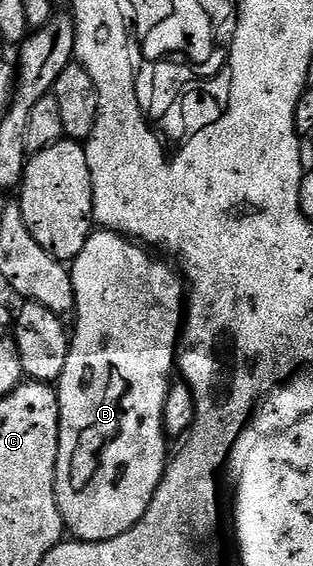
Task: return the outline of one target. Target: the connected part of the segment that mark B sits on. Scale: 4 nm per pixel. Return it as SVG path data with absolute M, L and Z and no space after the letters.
M99 228L91 233L85 248L81 248L81 252L69 266L75 289L73 318L76 322L75 330L73 326L73 333L69 338L71 351L65 360L65 368L57 383L59 391L59 451L57 452L57 468L55 469L55 495L66 533L72 539L81 542L104 542L129 532L129 528L133 528L133 524L137 524L137 520L141 520L141 516L145 516L145 512L161 484L163 474L167 471L169 439L163 430L163 413L165 412L165 396L169 396L169 388L177 370L179 339L183 332L185 317L185 278L170 261L167 263L162 262L159 258L151 258L151 254L150 249L144 248L140 243L128 238L126 234L119 234L116 230Z

